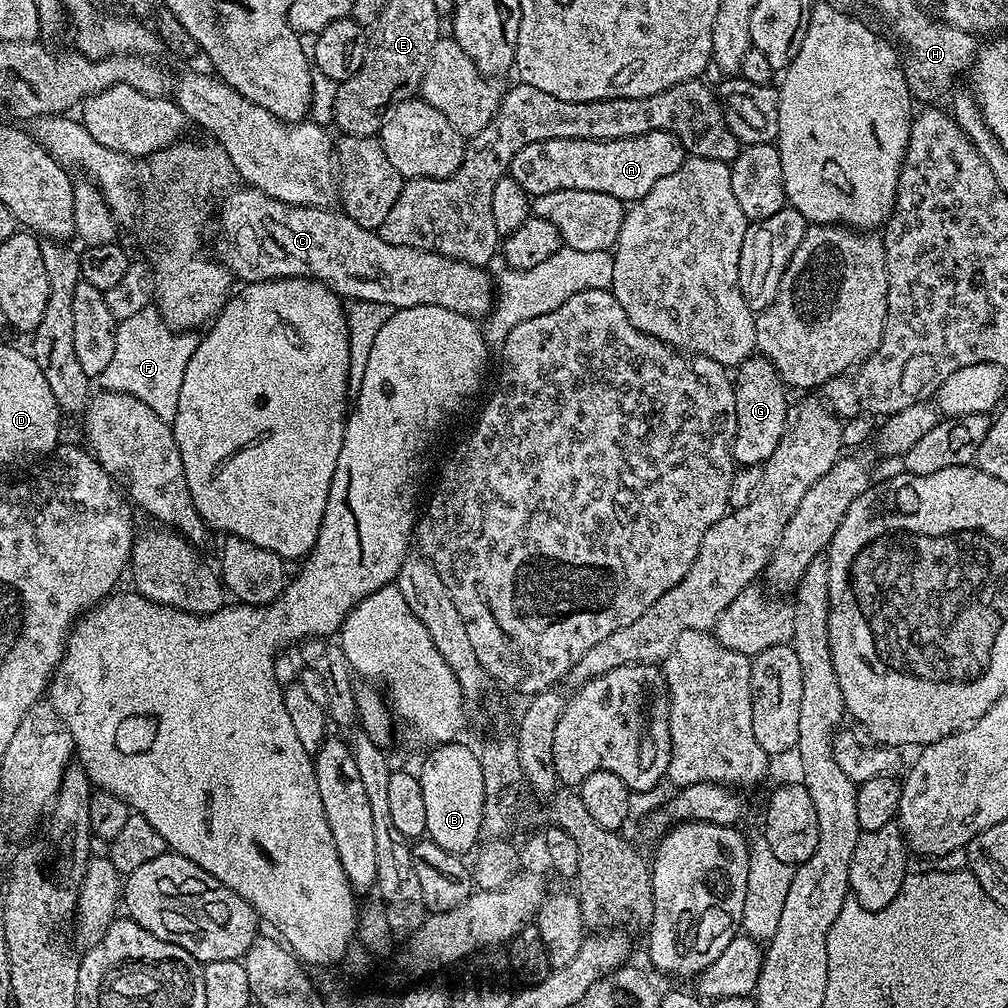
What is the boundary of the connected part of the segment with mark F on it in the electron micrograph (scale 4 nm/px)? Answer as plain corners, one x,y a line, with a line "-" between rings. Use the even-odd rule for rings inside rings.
154,306
143,308
117,323
113,359
98,378
99,383
107,391
128,393
146,402
163,421
171,423
177,416
186,365
197,349
198,340
199,335
193,331
169,327

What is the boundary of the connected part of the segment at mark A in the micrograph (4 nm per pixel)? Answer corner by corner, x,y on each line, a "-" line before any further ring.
669,132
621,140
543,140
530,142
514,154
510,175
532,198
554,190
598,190
598,194
614,194
619,200
635,202
650,194
654,182
674,174
685,158
682,142

